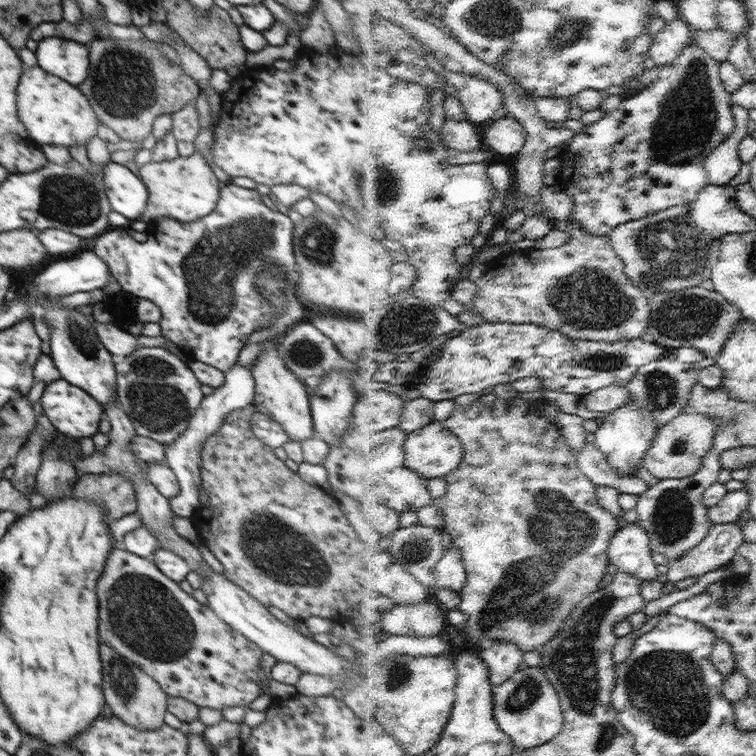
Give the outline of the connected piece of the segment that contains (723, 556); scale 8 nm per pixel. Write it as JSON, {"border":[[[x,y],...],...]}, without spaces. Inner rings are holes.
{"border":[[[714,524],[712,532],[698,548],[694,548],[688,556],[668,563],[668,578],[672,582],[680,582],[690,576],[703,576],[729,565],[746,541],[739,524]]]}

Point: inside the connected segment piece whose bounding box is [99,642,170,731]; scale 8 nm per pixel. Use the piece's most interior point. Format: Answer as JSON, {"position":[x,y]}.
{"position":[135,697]}

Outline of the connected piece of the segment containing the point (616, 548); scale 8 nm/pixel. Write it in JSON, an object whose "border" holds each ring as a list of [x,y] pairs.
{"border":[[[639,520],[633,524],[627,524],[621,529],[620,533],[612,540],[612,546],[609,550],[612,563],[617,566],[619,572],[638,576],[643,581],[653,581],[660,576],[658,564],[654,562],[652,551],[651,536],[648,530],[639,524]]]}

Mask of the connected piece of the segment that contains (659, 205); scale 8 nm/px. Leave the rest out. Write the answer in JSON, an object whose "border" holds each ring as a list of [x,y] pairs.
{"border":[[[695,41],[690,44],[679,56],[676,61],[664,66],[660,70],[660,76],[654,86],[642,90],[635,96],[626,98],[620,108],[614,110],[610,115],[605,115],[593,125],[586,126],[580,131],[563,150],[563,172],[559,183],[564,187],[568,195],[574,197],[574,208],[571,220],[576,223],[582,223],[586,231],[592,235],[611,235],[621,224],[640,220],[646,216],[655,214],[658,211],[666,211],[676,206],[686,206],[696,202],[700,194],[712,184],[712,177],[709,175],[707,160],[708,157],[723,143],[726,142],[737,129],[737,118],[735,114],[735,103],[732,93],[724,84],[722,75],[723,63],[714,59],[706,49],[699,46]]]}

